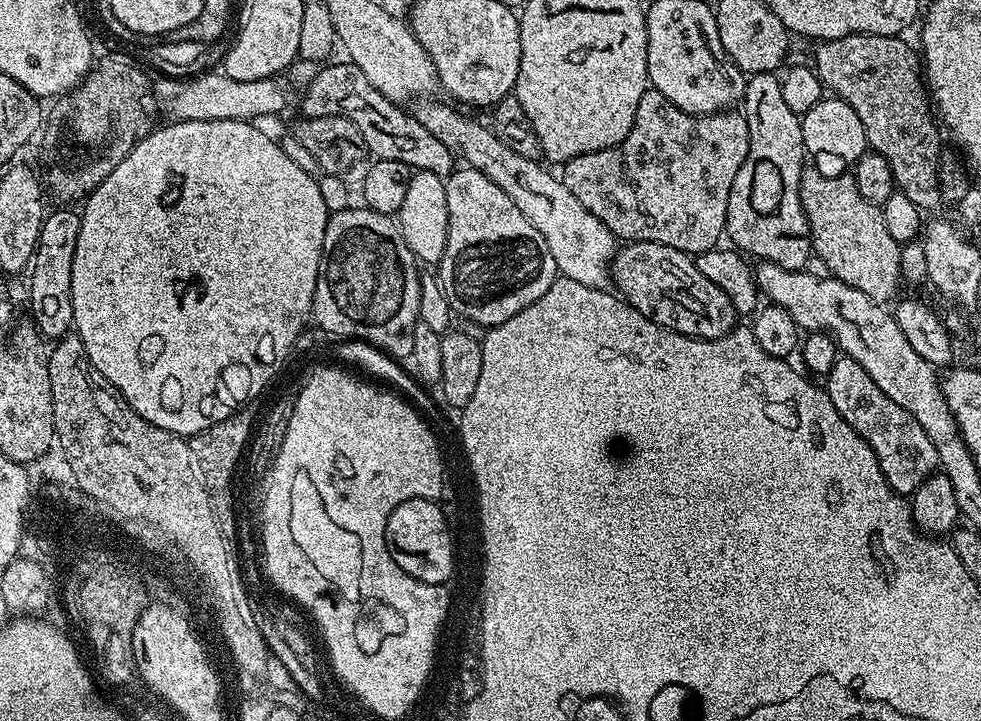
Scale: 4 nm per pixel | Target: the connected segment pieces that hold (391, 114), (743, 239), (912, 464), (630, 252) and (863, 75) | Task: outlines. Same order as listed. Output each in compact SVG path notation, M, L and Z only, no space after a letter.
M348 60L332 63L319 67L322 69L315 74L304 94L300 108L302 110L301 115L305 119L310 117L344 117L358 128L359 133L363 136L364 147L371 157L402 162L410 169L432 172L443 178L452 175L456 168L455 156L447 146L434 137L434 134L430 133L430 130L426 129L426 126L422 126L418 122L415 115L409 111L408 113L404 112L405 109L401 105L393 103L380 91L375 90L366 74L363 74L356 64Z
M754 72L747 77L742 111L750 134L750 150L734 178L734 186L730 186L727 239L732 239L741 253L757 256L757 261L777 264L791 272L807 269L814 253L800 197L800 179L806 167L802 126L800 117L782 99L776 72Z
M837 355L834 366L826 377L826 391L830 402L834 402L834 410L846 418L846 422L866 441L870 450L878 458L878 466L886 478L886 482L894 491L910 494L924 479L940 467L938 450L934 450L934 442L918 426L918 418L914 418L898 402L886 398L874 378L854 362L854 358Z
M633 241L617 251L610 269L610 276L617 291L628 304L638 309L639 313L650 318L664 329L674 330L683 336L702 340L713 340L732 331L738 322L738 313L726 294L722 294L714 282L710 282L696 266L696 261L687 252L663 246L661 243Z
M862 34L825 40L815 48L818 78L833 97L847 102L854 114L862 118L868 147L890 162L898 191L906 194L916 208L935 213L935 208L942 204L940 188L936 185L936 167L940 165L942 151L941 129L930 103L917 49L912 49L900 36Z

